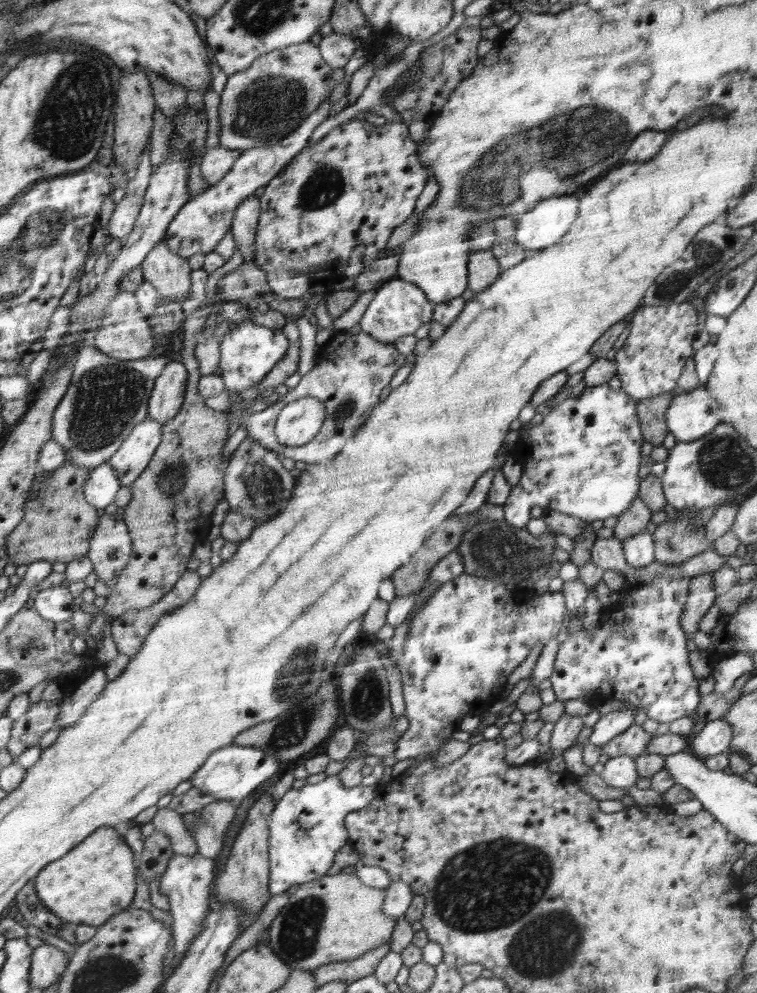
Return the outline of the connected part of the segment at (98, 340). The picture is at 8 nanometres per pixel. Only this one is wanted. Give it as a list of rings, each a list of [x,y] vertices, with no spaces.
[[[120,292],[112,300],[112,304],[108,306],[108,314],[102,320],[101,328],[97,330],[94,336],[90,336],[91,340],[89,343],[112,358],[127,361],[146,358],[156,348],[156,340],[154,340],[154,336],[150,332],[150,324],[144,320],[142,313],[141,310],[138,310],[138,303],[134,300],[131,292]]]

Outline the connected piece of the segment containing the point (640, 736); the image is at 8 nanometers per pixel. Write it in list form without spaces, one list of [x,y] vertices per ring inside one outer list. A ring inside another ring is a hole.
[[[632,725],[602,746],[601,753],[612,758],[627,755],[635,759],[645,754],[653,737],[653,733],[647,733],[640,725]]]

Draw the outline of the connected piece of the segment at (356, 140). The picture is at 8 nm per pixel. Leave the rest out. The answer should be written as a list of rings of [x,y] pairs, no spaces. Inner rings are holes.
[[[356,118],[346,122],[334,130],[330,130],[324,138],[318,140],[317,143],[310,145],[303,150],[303,152],[294,160],[290,161],[288,165],[284,167],[282,172],[278,173],[268,185],[265,186],[264,193],[260,198],[261,203],[261,216],[259,218],[257,232],[256,232],[256,259],[255,266],[258,269],[270,273],[274,270],[286,270],[297,273],[304,273],[306,275],[310,273],[319,273],[321,276],[325,276],[329,270],[335,271],[335,278],[345,276],[345,269],[349,261],[349,256],[352,250],[356,246],[364,246],[364,252],[361,259],[364,267],[370,265],[372,260],[378,258],[378,252],[386,246],[386,240],[390,238],[392,230],[396,226],[400,226],[400,222],[404,222],[412,212],[414,212],[414,206],[416,206],[416,200],[426,184],[426,173],[422,170],[423,166],[420,166],[421,162],[418,162],[419,152],[416,152],[416,141],[410,140],[410,134],[408,134],[408,125],[400,122],[387,122],[382,126],[374,126],[362,118]]]

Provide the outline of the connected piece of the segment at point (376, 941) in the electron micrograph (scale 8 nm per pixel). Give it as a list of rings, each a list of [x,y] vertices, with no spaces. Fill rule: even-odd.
[[[354,873],[326,874],[302,883],[273,920],[268,945],[294,971],[312,972],[334,962],[364,957],[391,941],[397,919],[382,909],[385,898],[384,889],[366,886]]]

